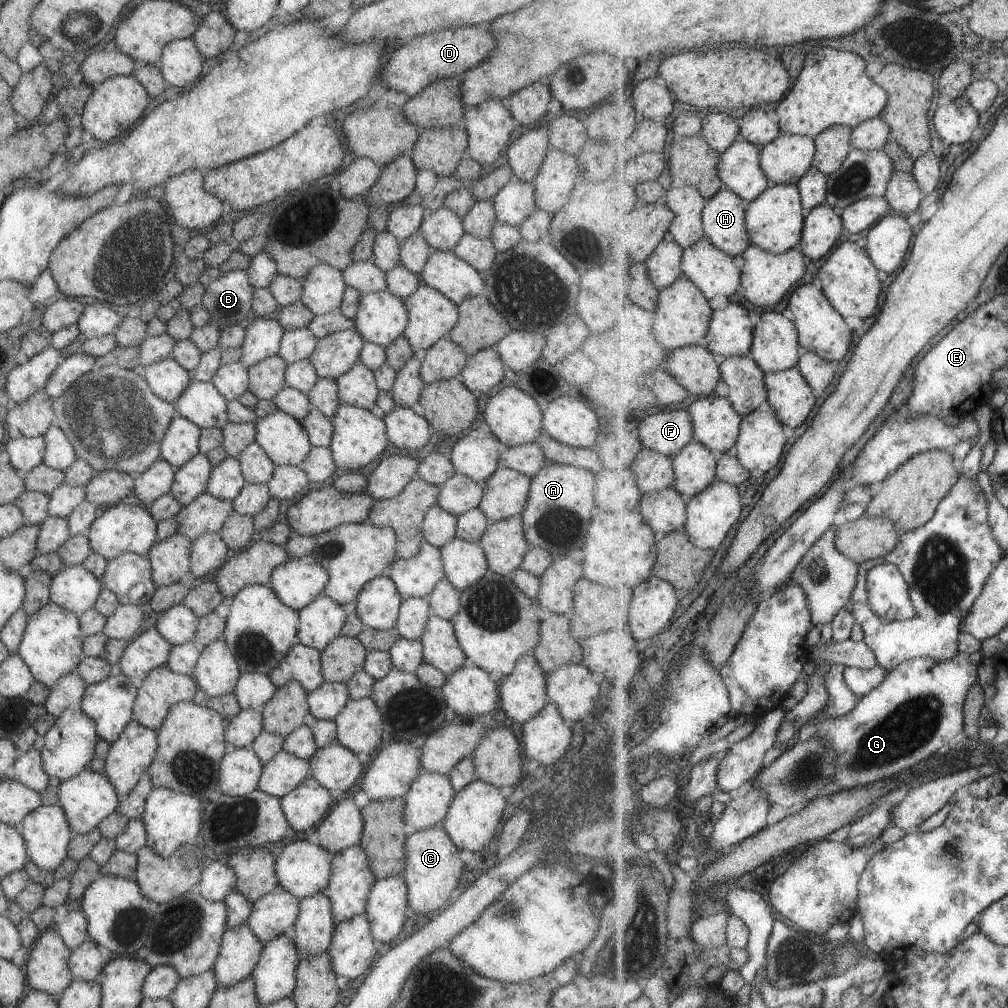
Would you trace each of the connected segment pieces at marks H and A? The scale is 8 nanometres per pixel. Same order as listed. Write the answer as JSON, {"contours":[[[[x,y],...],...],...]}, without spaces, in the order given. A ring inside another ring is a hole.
{"contours":[[[[729,189],[719,191],[708,200],[702,212],[706,236],[717,248],[741,256],[752,240],[746,224],[750,202]]],[[[545,460],[544,465],[530,478],[527,491],[527,500],[519,514],[525,540],[531,547],[539,547],[546,550],[553,557],[567,554],[581,546],[587,522],[592,517],[595,509],[593,498],[594,474],[588,470],[577,468],[573,465],[559,464]]]]}

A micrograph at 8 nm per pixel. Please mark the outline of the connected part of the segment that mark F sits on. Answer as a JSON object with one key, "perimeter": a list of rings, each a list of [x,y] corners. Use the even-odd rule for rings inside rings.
{"perimeter":[[[686,406],[645,412],[629,418],[626,422],[635,429],[645,448],[662,452],[671,458],[677,456],[689,443],[695,440],[693,417]]]}

